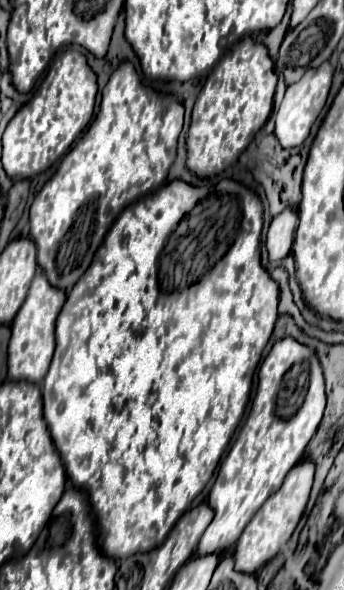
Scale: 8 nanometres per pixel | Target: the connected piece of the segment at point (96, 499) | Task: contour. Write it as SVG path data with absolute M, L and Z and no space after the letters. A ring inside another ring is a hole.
M174 180L174 182L170 182L170 184L166 184L166 186L162 186L162 188L160 188L160 190L158 190L158 192L152 192L152 194L148 194L148 196L144 196L144 198L142 198L142 200L138 200L138 202L134 202L134 204L130 204L130 206L128 206L128 208L126 208L126 210L124 210L124 212L122 212L122 214L120 214L120 218L118 218L118 220L116 220L116 222L114 222L114 226L112 226L112 228L110 228L110 232L108 232L108 234L106 234L106 240L104 240L104 246L100 246L100 248L98 248L98 252L96 252L96 258L94 258L94 262L92 262L92 266L90 266L90 270L88 270L88 272L86 272L86 274L84 274L84 276L82 276L82 278L80 278L80 280L78 280L78 284L76 284L76 286L74 286L74 288L72 288L72 290L70 290L70 292L68 292L68 300L66 300L66 304L64 304L64 308L62 308L62 312L60 312L60 316L58 316L58 322L56 322L56 352L54 352L54 358L52 358L52 364L50 364L50 370L48 370L48 374L46 374L46 378L44 378L44 384L42 384L42 398L44 398L44 418L46 418L46 424L48 424L48 430L50 430L50 436L52 436L52 440L54 440L54 446L56 446L56 450L58 450L58 452L60 452L60 458L62 458L62 462L64 462L64 468L66 468L66 474L68 474L68 478L70 478L70 480L74 480L74 482L72 482L72 484L74 484L74 486L76 486L76 488L80 488L80 490L86 490L86 496L88 496L88 502L90 502L90 504L92 504L92 510L94 510L94 514L96 514L96 524L98 524L98 546L102 546L102 554L106 554L106 556L108 556L108 558L114 558L114 560L116 560L116 558L128 558L128 556L132 556L132 554L138 554L138 552L150 552L150 550L154 550L154 548L158 548L158 546L160 546L160 544L162 544L162 542L164 542L164 540L166 540L166 534L168 534L168 532L170 532L170 530L172 530L172 526L174 526L174 522L178 522L178 518L180 518L180 516L182 516L182 514L184 514L184 512L186 512L186 510L188 510L188 508L190 508L190 504L192 504L192 502L194 502L194 498L196 498L196 496L198 496L198 494L200 494L200 492L202 492L202 490L204 490L204 486L206 486L206 484L208 484L208 480L210 480L210 478L212 478L212 474L214 474L214 470L216 470L216 466L218 466L218 462L220 462L220 458L222 458L222 454L224 454L224 452L226 452L226 448L228 448L228 442L230 442L230 438L232 438L232 434L234 434L234 430L236 430L236 428L238 428L238 424L240 424L240 420L242 420L242 414L244 414L244 410L246 410L246 404L248 404L248 398L250 398L250 390L252 390L252 378L254 378L254 372L256 372L256 366L258 366L258 362L260 362L260 356L262 356L262 350L264 350L264 346L266 346L266 344L268 344L268 340L270 340L270 334L272 334L272 328L274 328L274 324L276 324L276 318L278 318L278 286L276 286L276 282L274 282L274 280L272 280L272 278L270 278L270 274L268 274L268 272L266 272L266 270L264 270L264 268L262 268L262 264L260 264L260 234L262 234L262 226L264 226L264 222L262 222L262 204L260 204L260 200L258 200L258 196L256 196L256 194L252 194L252 190L248 190L248 188L244 188L244 186L242 186L242 226L240 226L240 218L238 218L238 182L234 182L234 180L222 180L222 182L218 182L218 184L216 184L216 186L212 186L212 190L208 190L208 188L194 188L194 186L188 186L188 184L186 184L186 182L180 182L180 180ZM208 194L210 194L210 196L214 196L214 214L210 214L210 224L208 224L208 234L206 234L206 238L204 238L204 246L206 246L206 248L204 248L204 250L202 250L202 248L196 248L196 250L192 250L192 254L190 254L190 266L188 266L188 270L186 270L186 274L184 274L184 282L182 282L182 284L170 284L170 286L168 286L168 284L166 284L166 280L162 280L162 274L160 274L160 252L162 252L162 248L164 248L164 246L166 246L166 242L168 242L168 238L170 238L170 234L172 234L172 232L174 232L174 230L176 230L176 228L178 228L178 224L180 224L180 220L182 220L182 218L184 218L184 216L186 216L186 214L188 214L188 213L189 213L189 212L190 212L190 210L194 210L194 206L196 206L196 204L198 204L198 202L200 202L200 200L204 200L204 198L206 198L206 196L208 196ZM158 294L168 294L168 296L166 296L166 300L168 300L168 302L166 302L166 304L162 304L162 302L160 302L160 306L158 306L158 298L156 298L156 296L158 296Z

